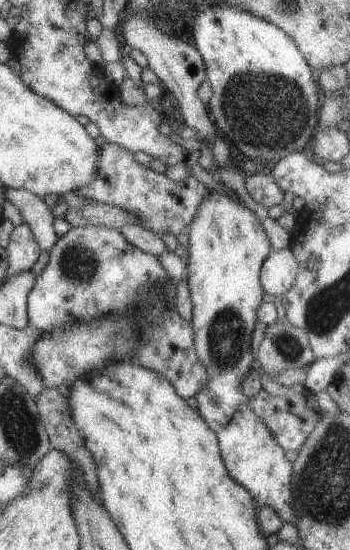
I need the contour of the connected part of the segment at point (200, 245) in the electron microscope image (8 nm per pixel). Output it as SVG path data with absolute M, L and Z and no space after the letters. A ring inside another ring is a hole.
M229 188L219 191L210 190L203 198L193 222L189 224L188 235L188 284L193 304L193 334L195 334L195 350L199 356L199 362L205 366L209 374L209 382L205 388L196 394L199 403L198 412L201 418L209 424L209 428L215 432L223 464L231 478L248 490L260 506L275 508L284 523L297 526L297 516L293 512L293 494L291 494L291 472L293 463L285 458L286 450L283 450L277 440L271 436L267 424L249 406L249 396L241 389L241 382L249 370L255 367L255 354L253 350L252 334L258 321L257 308L263 303L265 291L261 284L260 272L265 259L271 254L271 242L263 230L261 220L243 202L233 199Z

